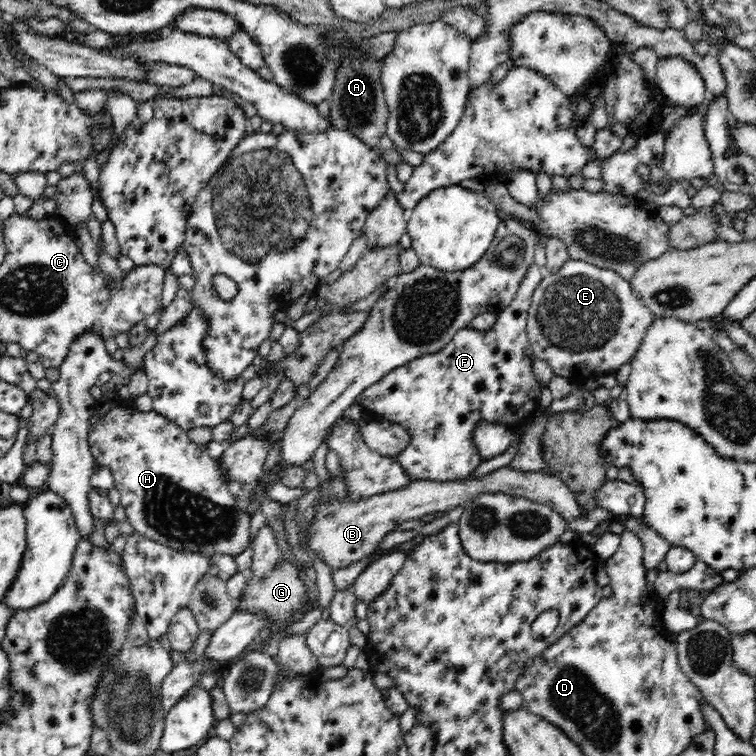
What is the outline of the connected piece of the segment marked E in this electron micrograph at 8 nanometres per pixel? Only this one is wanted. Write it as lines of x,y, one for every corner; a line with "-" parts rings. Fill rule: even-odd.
568,259
554,274
544,277
535,288
528,309
527,337
533,356
545,360
556,375
566,378
580,375
586,379
616,372
620,366
631,362
654,319
655,315
634,294
629,281
619,274
594,266
584,259

